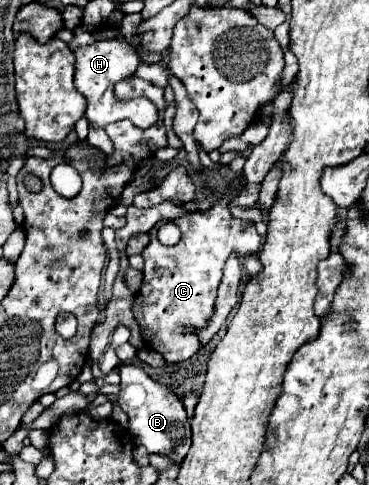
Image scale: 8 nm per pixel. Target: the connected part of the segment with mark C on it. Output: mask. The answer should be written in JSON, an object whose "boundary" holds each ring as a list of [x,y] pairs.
{"boundary":[[[223,198],[205,212],[187,212],[183,218],[173,220],[181,230],[181,240],[175,246],[163,246],[157,234],[149,234],[149,244],[143,250],[143,284],[135,294],[133,316],[143,340],[169,364],[183,362],[201,348],[199,336],[185,332],[185,328],[195,326],[201,330],[209,326],[227,258],[231,254],[245,258],[257,254],[261,248],[261,236],[253,222],[233,218],[227,204],[229,200]]]}

